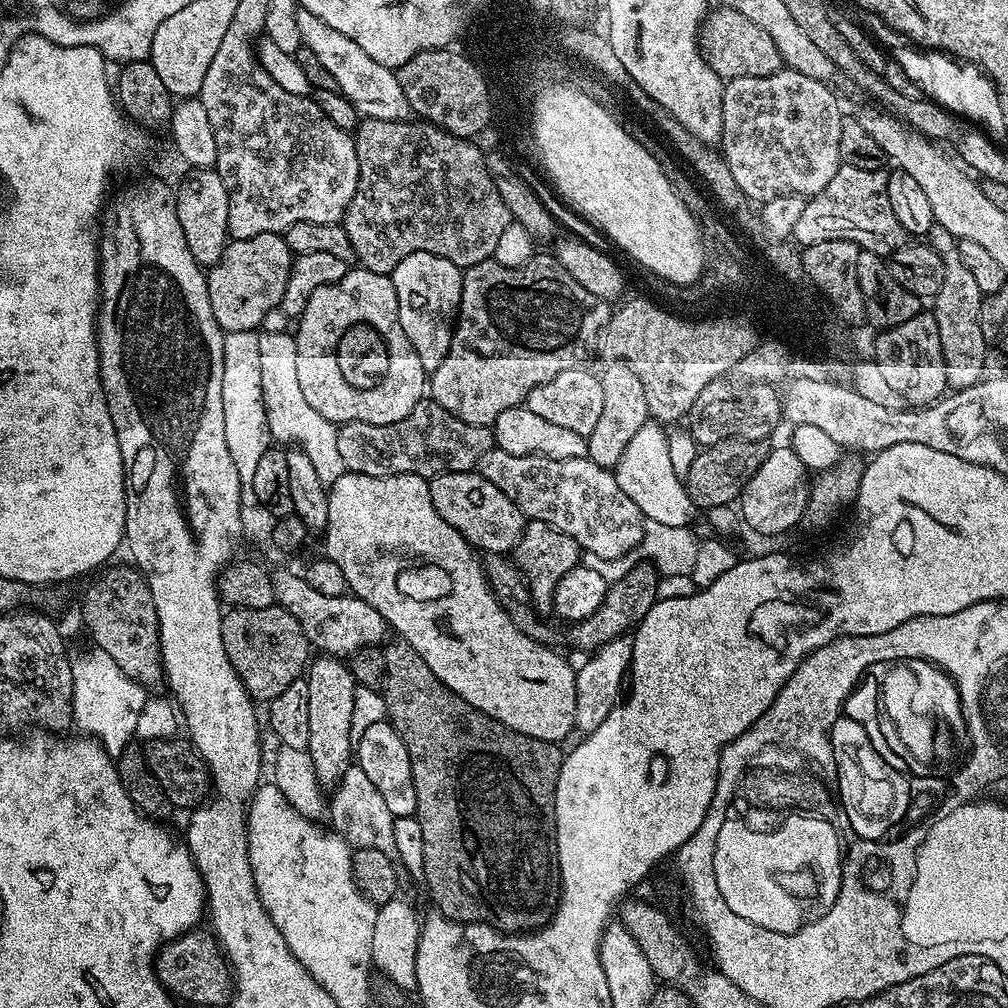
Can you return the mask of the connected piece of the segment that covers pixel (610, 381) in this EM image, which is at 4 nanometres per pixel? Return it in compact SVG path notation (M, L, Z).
M616 362L613 365L608 373L603 373L600 376L602 382L602 414L598 417L598 426L594 426L594 430L586 438L588 441L587 459L593 460L599 468L609 470L615 469L616 463L620 461L626 450L626 446L630 446L630 438L634 438L634 434L638 434L638 430L642 430L642 426L649 423L650 420L646 392L638 374L623 362Z

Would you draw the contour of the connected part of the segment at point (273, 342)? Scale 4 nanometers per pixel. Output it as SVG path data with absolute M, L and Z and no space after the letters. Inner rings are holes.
M264 332L258 335L258 354L262 363L262 398L266 406L268 429L272 431L273 441L284 446L301 448L314 465L318 478L322 478L325 486L335 486L338 478L346 471L336 445L337 425L331 420L322 418L310 402L302 394L298 386L298 354L296 353L296 337L288 332Z

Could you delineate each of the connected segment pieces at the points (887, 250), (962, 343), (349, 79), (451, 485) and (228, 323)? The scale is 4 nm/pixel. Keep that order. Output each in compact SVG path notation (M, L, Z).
M841 164L826 190L805 203L798 226L792 231L795 243L800 246L817 244L823 240L849 240L865 252L891 254L906 243L906 234L890 210L888 172L858 170L858 166Z
M936 226L928 233L926 237L927 243L931 244L932 249L938 254L938 258L942 258L942 266L944 267L942 276L942 290L938 290L938 294L934 298L934 315L938 322L938 334L942 338L942 358L946 362L946 382L949 389L959 390L961 388L969 388L980 383L985 379L984 359L990 353L990 345L984 341L982 334L982 322L980 321L980 306L982 303L982 293L978 290L978 282L974 282L974 274L970 274L970 270L966 267L966 262L962 262L962 254L956 237L950 234L950 230Z
M303 10L297 11L296 17L301 45L308 48L310 54L314 54L318 62L322 62L322 66L326 66L326 71L334 77L340 95L355 105L359 115L380 121L406 120L411 117L409 102L406 94L402 94L402 86L393 69L374 62L374 58L370 58L370 54L366 54L366 50L362 50L358 42L326 26L322 18Z
M479 471L443 472L440 476L431 477L430 498L434 502L434 510L438 510L438 514L481 553L511 553L522 538L526 523L524 512Z
M274 232L228 243L222 258L207 273L210 306L218 326L225 332L259 329L259 324L279 309L293 259L294 253L286 246L283 235Z

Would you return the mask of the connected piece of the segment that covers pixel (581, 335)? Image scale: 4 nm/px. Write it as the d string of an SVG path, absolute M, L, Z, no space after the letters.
M548 258L545 264L529 262L520 268L503 268L498 263L485 262L463 269L462 275L464 281L460 291L458 319L455 321L452 330L450 350L446 354L446 358L442 358L442 363L438 365L438 370L430 373L431 399L435 400L437 404L441 404L450 414L462 418L462 422L485 426L495 425L498 414L502 414L502 410L521 407L527 401L530 390L534 390L534 386L542 386L542 382L550 382L550 378L554 378L554 374L562 374L562 370L581 367L587 361L584 359L591 354L592 347L595 344L597 347L604 327L608 324L610 315L609 301L598 298L594 294L590 294L582 286L578 286L578 282L574 282L574 278L570 278L570 274L566 274L566 270L561 264L556 263L555 259Z

